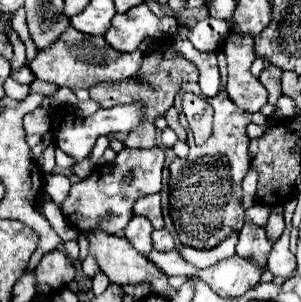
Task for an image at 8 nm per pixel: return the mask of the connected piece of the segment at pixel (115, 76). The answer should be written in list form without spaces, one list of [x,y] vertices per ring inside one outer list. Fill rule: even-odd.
[[[69,28],[69,32],[65,32],[65,36],[57,40],[57,44],[53,44],[53,48],[47,48],[45,52],[37,52],[37,58],[31,62],[29,68],[39,80],[47,80],[47,82],[55,82],[57,86],[79,90],[79,88],[91,88],[93,84],[99,82],[119,82],[133,78],[141,68],[141,60],[143,60],[141,50],[117,52],[107,44],[103,36],[85,36],[75,28]]]

